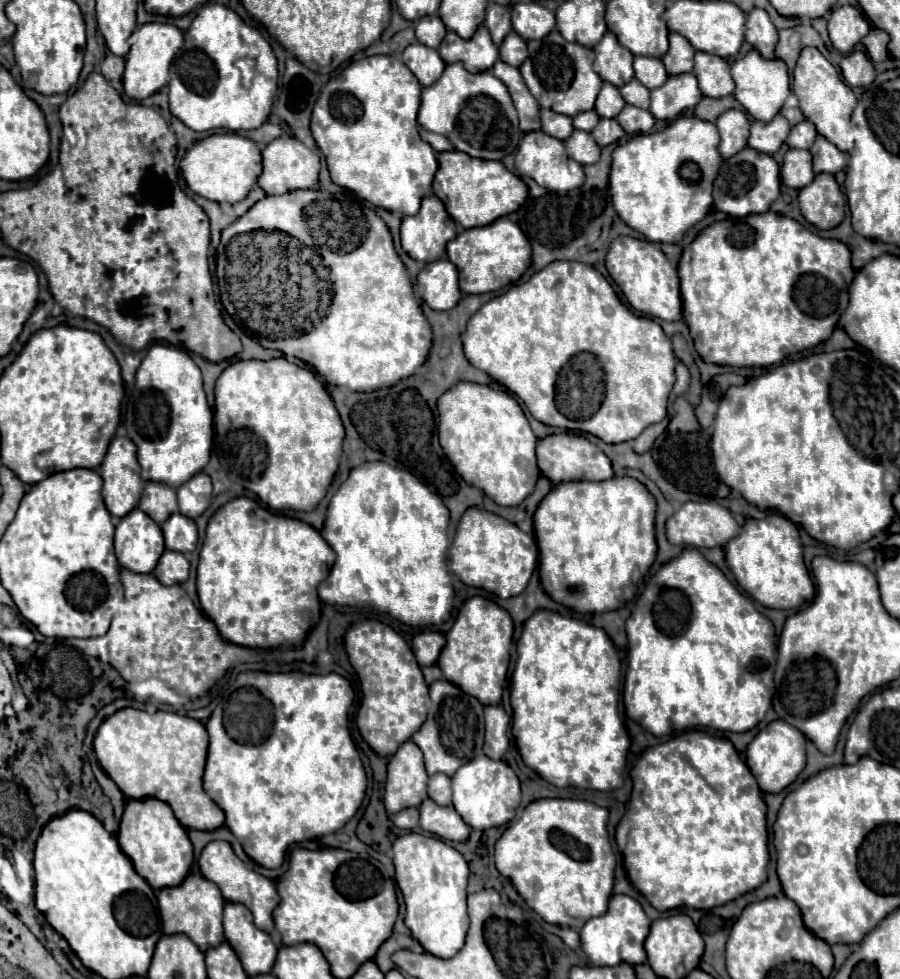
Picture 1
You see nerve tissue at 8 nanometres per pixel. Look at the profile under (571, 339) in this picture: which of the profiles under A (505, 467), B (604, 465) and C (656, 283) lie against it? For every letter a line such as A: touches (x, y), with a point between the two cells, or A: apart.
A: touches (508, 391)
B: touches (573, 430)
C: touches (638, 312)

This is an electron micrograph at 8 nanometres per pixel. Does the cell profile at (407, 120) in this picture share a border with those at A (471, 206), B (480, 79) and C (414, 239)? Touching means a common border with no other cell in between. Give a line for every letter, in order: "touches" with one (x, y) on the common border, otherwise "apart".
A: touches (435, 173)
B: touches (418, 128)
C: touches (419, 207)

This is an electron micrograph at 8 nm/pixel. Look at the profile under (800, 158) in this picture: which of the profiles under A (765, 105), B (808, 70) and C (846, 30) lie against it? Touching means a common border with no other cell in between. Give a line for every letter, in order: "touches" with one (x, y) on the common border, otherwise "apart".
A: apart
B: apart
C: apart

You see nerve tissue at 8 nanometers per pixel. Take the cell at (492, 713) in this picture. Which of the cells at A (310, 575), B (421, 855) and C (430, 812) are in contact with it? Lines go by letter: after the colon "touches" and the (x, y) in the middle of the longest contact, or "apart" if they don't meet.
A: apart
B: apart
C: apart

